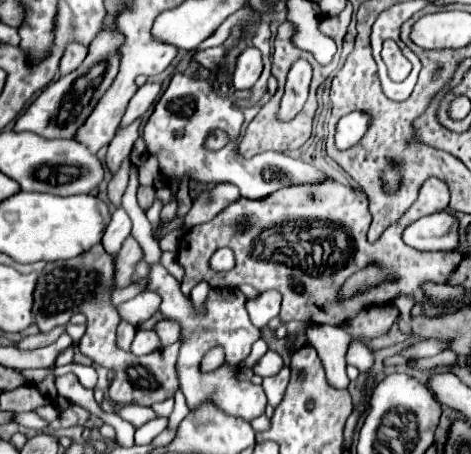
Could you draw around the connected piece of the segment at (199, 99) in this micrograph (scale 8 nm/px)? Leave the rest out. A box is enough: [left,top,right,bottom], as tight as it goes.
[142,73,326,199]

